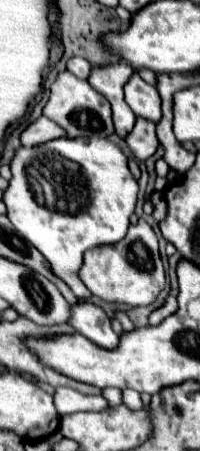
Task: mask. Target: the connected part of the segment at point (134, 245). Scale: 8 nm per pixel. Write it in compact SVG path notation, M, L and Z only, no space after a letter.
M140 219L138 225L130 225L126 237L120 243L88 251L84 255L84 265L80 267L78 277L92 295L106 303L122 303L128 307L154 303L164 289L164 269L158 255L158 239L154 229L144 219Z

